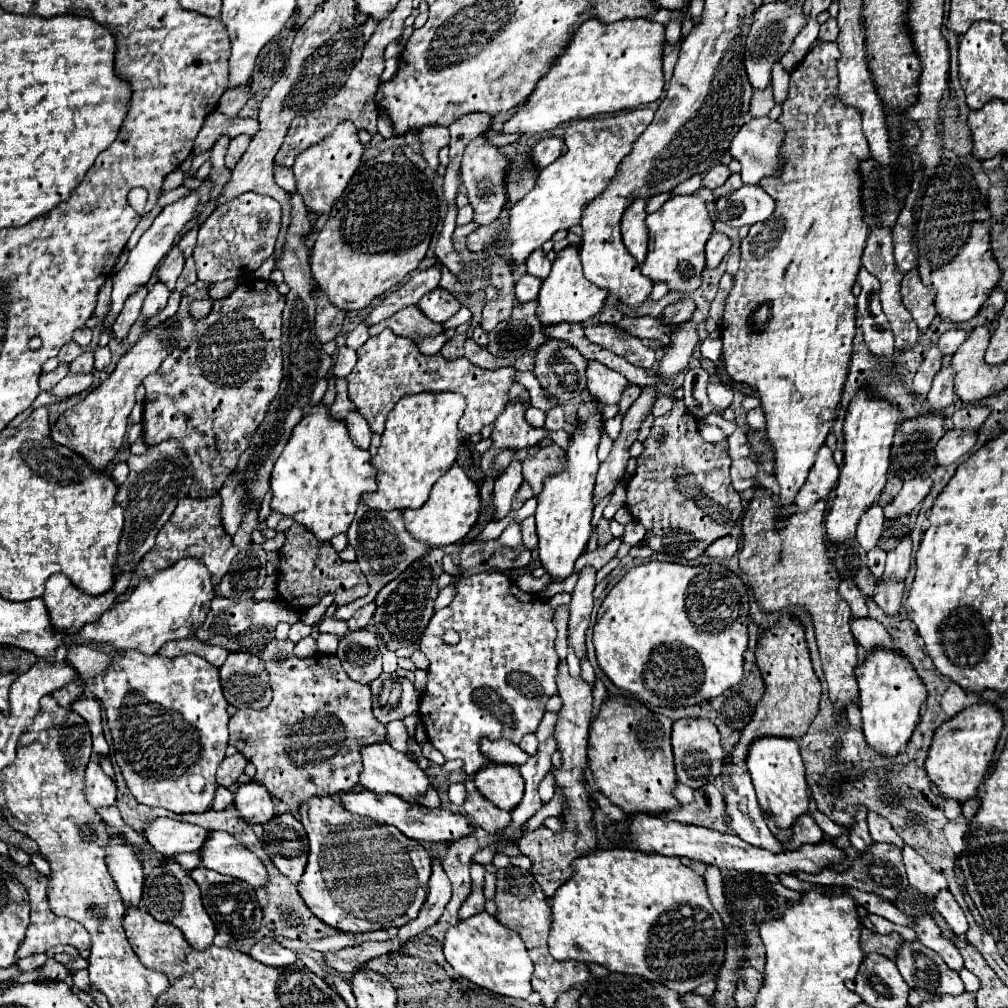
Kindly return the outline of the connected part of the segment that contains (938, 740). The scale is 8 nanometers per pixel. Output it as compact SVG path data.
M989 701L969 705L955 717L941 723L941 727L933 735L933 743L925 759L925 771L929 779L939 787L943 797L953 797L963 803L979 793L979 785L983 783L993 761L1001 729L1001 711L997 711L997 707Z

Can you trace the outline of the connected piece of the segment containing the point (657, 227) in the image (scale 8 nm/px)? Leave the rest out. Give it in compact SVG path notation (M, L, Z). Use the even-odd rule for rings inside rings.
M675 195L659 211L647 215L649 249L641 265L643 275L653 281L663 281L669 291L689 295L703 283L705 269L705 243L713 233L713 223L707 213L705 201L697 195Z

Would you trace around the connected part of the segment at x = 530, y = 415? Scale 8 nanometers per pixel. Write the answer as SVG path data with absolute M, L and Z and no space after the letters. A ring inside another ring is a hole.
M529 407L527 413L525 413L525 419L531 427L543 427L543 421L545 421L545 413L541 409L535 409L535 407Z

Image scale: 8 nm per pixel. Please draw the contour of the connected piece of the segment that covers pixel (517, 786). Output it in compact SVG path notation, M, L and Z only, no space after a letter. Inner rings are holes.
M491 763L479 769L473 781L479 793L503 811L513 811L523 797L523 779L511 765Z

